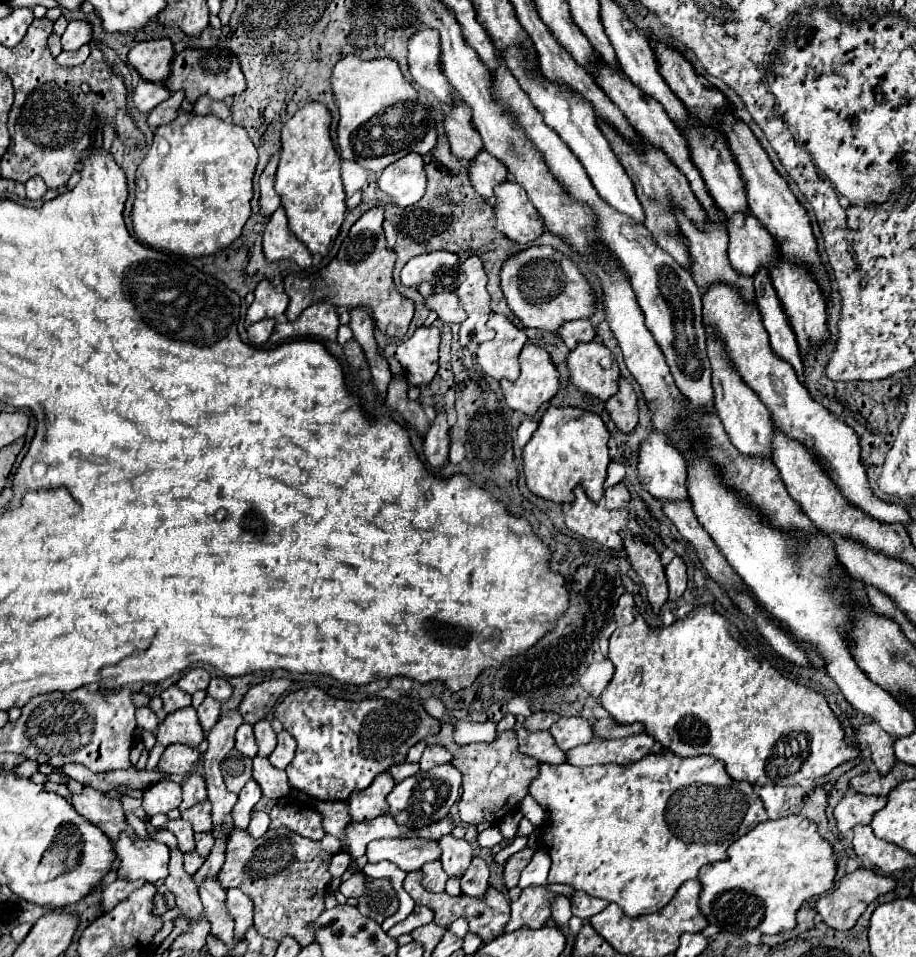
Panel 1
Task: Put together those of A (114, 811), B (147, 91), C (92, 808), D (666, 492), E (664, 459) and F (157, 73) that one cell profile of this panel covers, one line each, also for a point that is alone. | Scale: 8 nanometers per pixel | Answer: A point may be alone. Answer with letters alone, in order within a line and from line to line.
A C
B
D E
F

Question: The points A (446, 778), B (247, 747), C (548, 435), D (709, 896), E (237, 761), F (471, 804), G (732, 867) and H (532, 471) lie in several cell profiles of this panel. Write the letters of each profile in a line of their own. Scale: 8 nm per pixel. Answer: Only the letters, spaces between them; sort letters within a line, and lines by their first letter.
A
B
C H
D G
E
F

